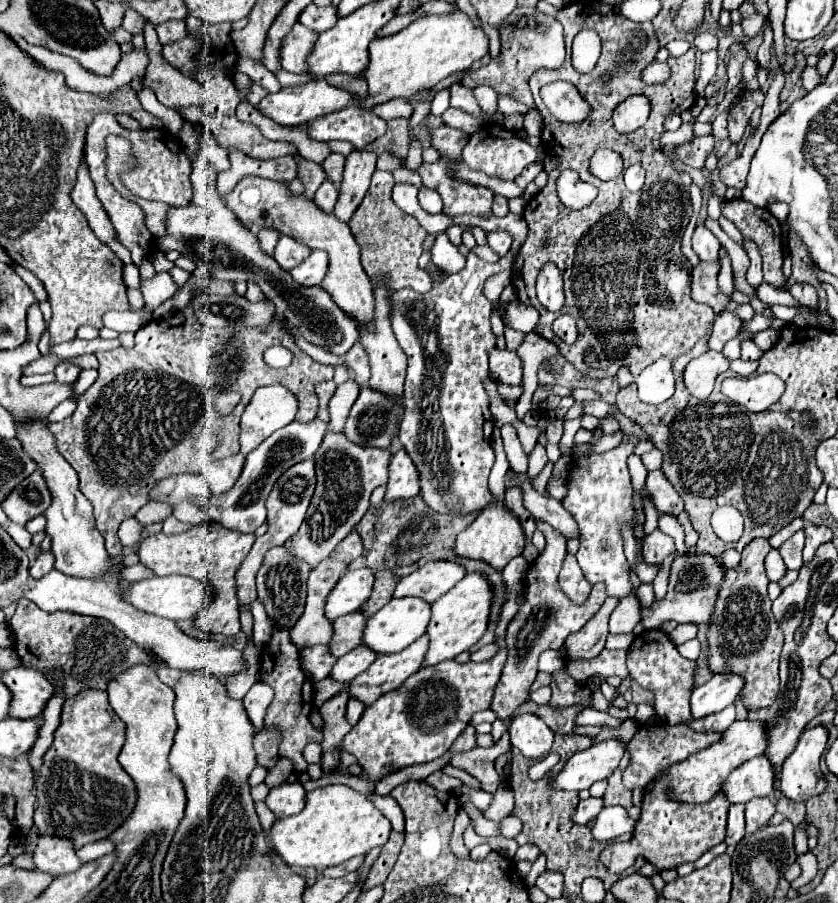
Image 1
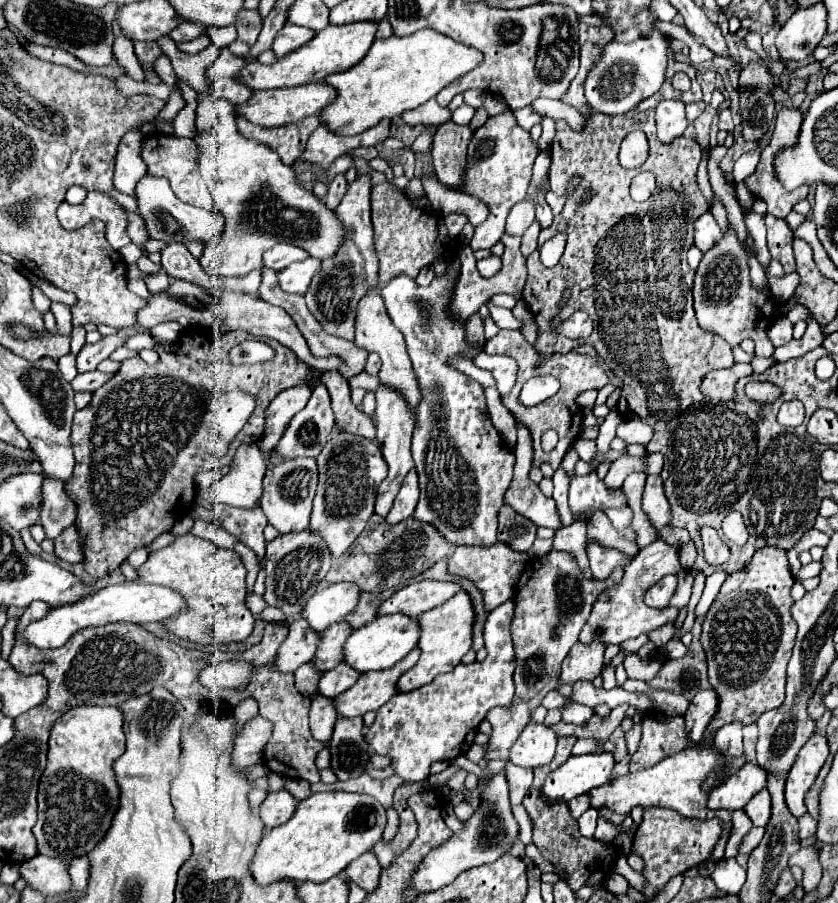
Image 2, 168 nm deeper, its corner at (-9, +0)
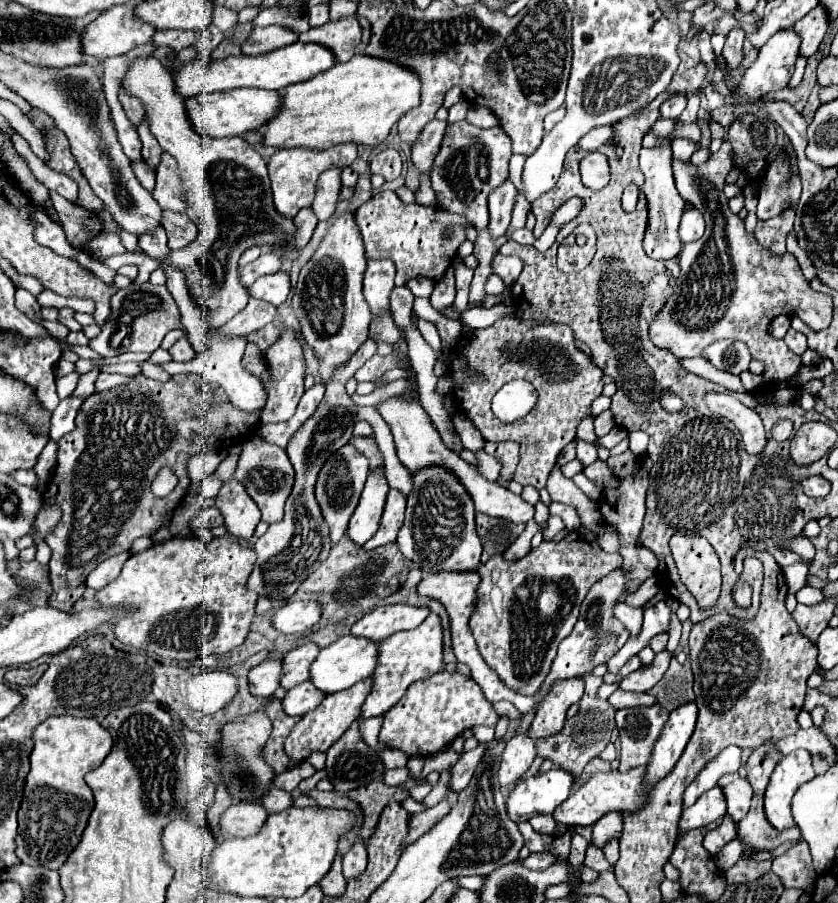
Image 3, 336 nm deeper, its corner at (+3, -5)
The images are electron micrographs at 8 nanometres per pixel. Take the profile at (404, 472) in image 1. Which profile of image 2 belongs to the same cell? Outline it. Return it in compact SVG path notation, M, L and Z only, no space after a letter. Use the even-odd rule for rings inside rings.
M409 470L403 484L401 484L401 490L393 502L393 508L389 510L389 516L387 516L387 522L389 524L395 524L395 522L401 522L405 518L409 518L413 512L415 512L415 506L417 506L417 500L419 500L419 484L417 484L417 472L415 470Z

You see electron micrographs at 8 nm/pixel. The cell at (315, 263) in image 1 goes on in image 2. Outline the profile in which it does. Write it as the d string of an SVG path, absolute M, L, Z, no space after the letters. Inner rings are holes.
M307 258L303 262L289 264L285 270L279 272L279 284L285 292L305 294L305 288L309 288L309 280L313 280L317 268L321 268L321 260L317 258Z

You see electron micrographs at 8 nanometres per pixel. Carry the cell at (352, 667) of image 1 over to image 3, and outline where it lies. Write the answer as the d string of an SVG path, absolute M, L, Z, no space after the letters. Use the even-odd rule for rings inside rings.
M305 681L293 689L289 689L283 697L283 711L291 717L299 717L309 713L311 709L315 709L321 701L325 699L325 695L319 693L319 689L313 689L311 681Z

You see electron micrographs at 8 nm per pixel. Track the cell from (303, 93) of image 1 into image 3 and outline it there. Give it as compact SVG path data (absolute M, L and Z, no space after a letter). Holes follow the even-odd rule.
M233 89L233 91L217 91L209 95L197 95L185 99L185 113L195 133L207 137L229 137L243 135L247 131L259 129L265 125L281 103L281 93L265 91L265 89Z

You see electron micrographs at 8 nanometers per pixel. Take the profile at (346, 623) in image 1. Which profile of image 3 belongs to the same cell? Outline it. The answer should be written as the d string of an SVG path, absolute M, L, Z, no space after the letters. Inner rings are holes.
M303 643L301 647L289 651L283 659L283 675L281 687L291 689L309 679L309 667L319 655L319 647L315 643Z

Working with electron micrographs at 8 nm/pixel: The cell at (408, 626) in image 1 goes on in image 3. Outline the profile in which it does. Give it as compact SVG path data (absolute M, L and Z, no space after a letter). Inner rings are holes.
M353 635L339 637L335 643L331 643L329 647L319 651L317 659L313 661L313 665L309 669L309 681L325 695L349 689L351 685L355 685L357 681L363 681L365 677L369 677L373 673L377 655L379 655L377 647L379 647L377 643L361 639L361 637L353 637Z

